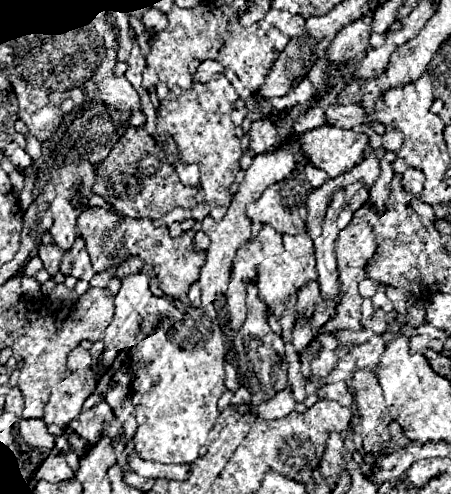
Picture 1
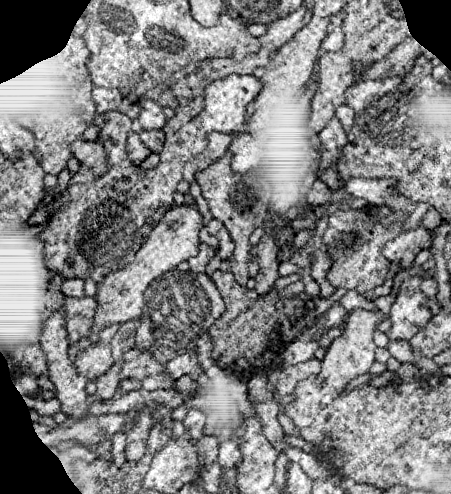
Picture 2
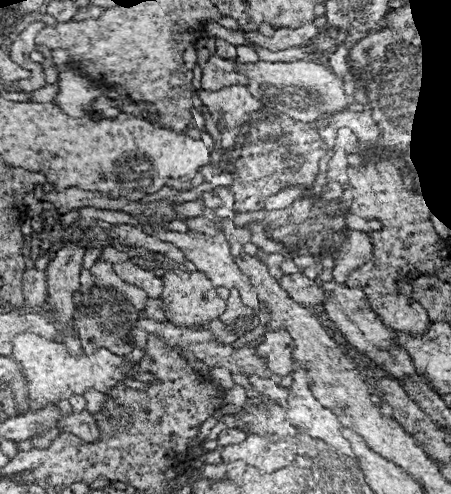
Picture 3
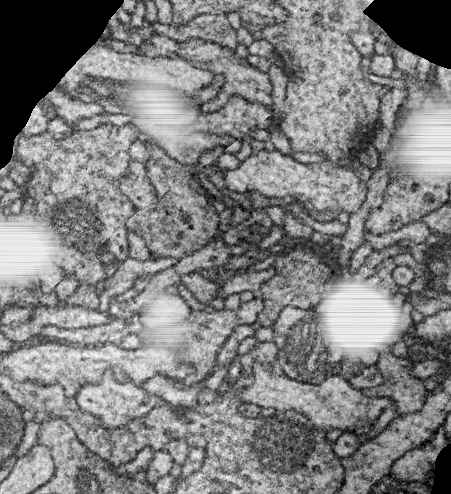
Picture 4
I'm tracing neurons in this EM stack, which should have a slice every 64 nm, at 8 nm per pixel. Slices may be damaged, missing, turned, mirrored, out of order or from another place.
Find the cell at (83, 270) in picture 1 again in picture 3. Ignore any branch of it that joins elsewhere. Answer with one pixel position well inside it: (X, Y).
(216, 72)

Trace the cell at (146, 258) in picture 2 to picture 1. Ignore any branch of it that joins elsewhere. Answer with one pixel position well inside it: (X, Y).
(423, 404)

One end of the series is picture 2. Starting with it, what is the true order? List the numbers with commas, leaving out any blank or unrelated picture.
2, 4, 3, 1

